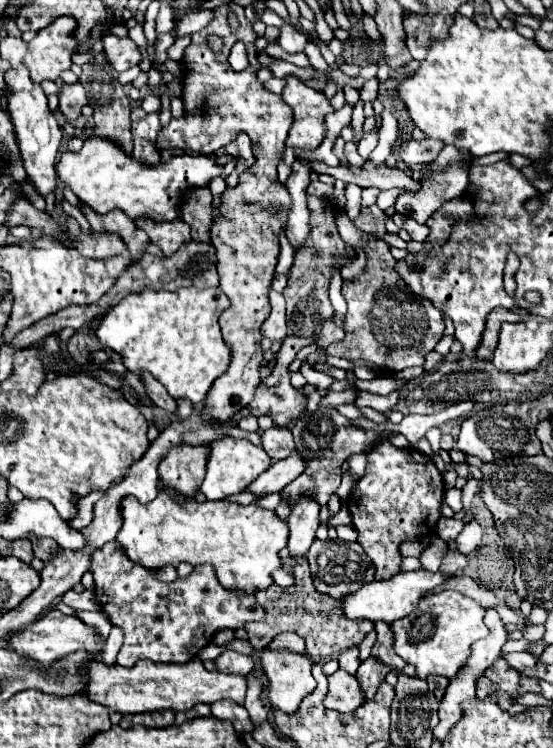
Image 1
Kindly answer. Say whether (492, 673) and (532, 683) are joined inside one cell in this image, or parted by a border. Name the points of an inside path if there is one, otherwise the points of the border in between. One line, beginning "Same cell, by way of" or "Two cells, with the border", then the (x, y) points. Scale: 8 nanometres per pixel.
Two cells, with the border (511, 695), (517, 690), (517, 687), (519, 687), (521, 682), (521, 675)

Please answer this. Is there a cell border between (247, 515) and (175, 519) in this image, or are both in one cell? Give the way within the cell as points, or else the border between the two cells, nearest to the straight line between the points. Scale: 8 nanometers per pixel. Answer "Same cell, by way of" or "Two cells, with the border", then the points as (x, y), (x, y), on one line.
Same cell, by way of (213, 523)

